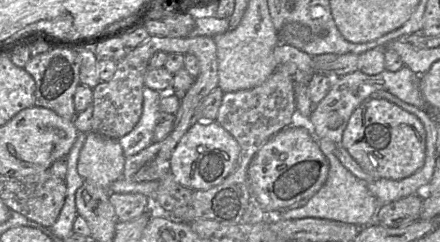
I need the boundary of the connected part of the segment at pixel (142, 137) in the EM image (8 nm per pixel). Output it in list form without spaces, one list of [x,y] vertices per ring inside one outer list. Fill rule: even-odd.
[[[144,86],[140,120],[132,131],[118,139],[126,158],[154,143],[154,130],[159,123],[160,99],[161,93],[159,91]]]

